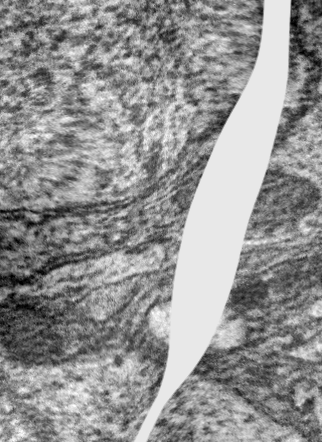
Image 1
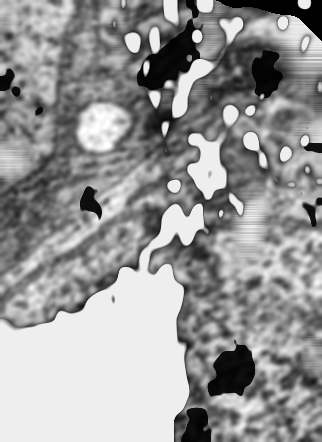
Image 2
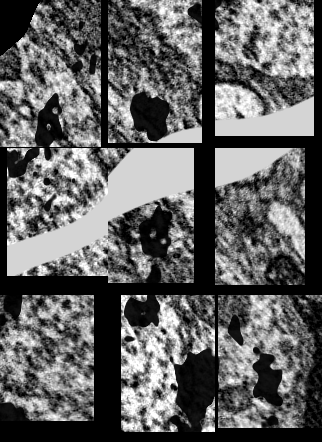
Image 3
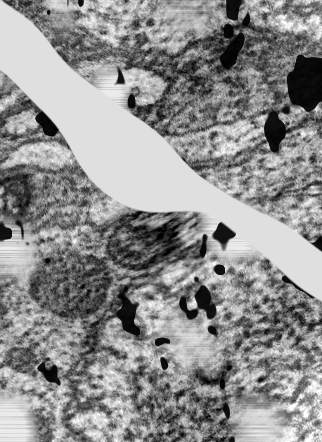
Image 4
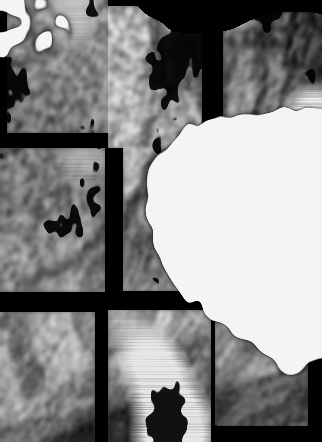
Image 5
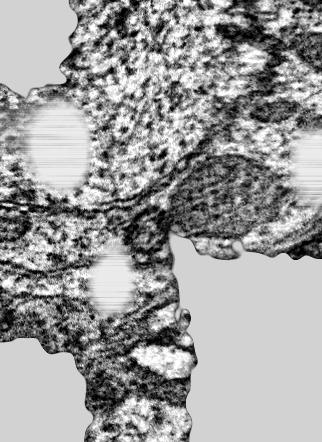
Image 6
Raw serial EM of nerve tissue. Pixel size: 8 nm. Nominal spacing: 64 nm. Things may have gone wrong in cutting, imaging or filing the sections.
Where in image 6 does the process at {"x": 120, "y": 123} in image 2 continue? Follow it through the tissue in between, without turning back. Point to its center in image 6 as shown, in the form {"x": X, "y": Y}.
{"x": 166, "y": 361}

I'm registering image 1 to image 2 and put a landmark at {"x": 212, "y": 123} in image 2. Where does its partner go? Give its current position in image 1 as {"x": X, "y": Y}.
{"x": 286, "y": 248}

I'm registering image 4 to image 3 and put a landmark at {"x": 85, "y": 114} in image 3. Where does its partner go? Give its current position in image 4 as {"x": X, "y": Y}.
{"x": 258, "y": 163}

